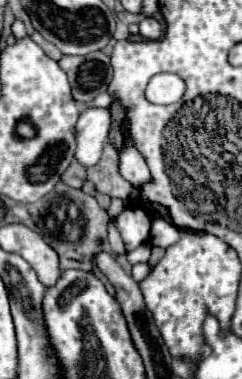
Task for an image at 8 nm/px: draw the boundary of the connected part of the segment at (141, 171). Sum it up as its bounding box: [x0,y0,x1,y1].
[118,121,150,187]

